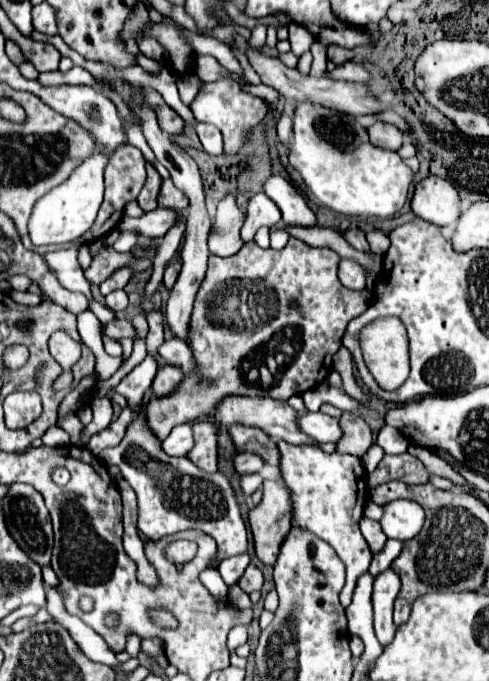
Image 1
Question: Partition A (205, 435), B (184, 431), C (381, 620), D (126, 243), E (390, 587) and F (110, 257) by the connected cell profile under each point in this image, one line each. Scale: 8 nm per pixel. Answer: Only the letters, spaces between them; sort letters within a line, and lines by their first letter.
A
B
C E
D
F

